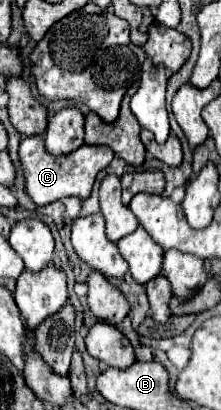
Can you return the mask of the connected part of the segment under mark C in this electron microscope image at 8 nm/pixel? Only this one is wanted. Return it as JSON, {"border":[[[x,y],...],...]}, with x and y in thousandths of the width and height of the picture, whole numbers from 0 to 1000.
{"border":[[[131,332],[104,337],[86,356],[86,380],[113,405],[113,444],[122,444],[122,468],[149,483],[167,502],[204,502],[222,493],[303,483],[303,478],[357,478],[385,488],[412,473],[430,429],[511,390],[511,366],[484,356],[403,356],[376,351],[321,376],[294,380],[240,380],[204,366],[204,341],[195,332]]]}

